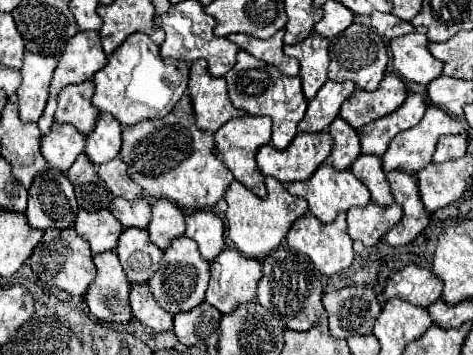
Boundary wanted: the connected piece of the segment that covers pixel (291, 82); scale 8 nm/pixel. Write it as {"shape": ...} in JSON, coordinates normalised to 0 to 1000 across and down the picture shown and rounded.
{"shape":[[[520,141],[503,146],[503,175],[474,214],[482,231],[482,265],[499,304],[520,310],[533,327],[571,327],[575,332],[575,411],[600,423],[617,389],[630,377],[630,344],[643,332],[651,282],[638,265],[638,237],[630,214],[605,214],[584,186],[562,180]]]}

